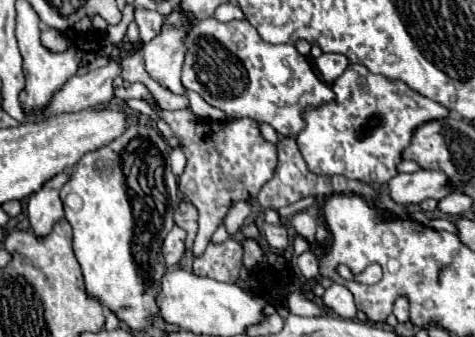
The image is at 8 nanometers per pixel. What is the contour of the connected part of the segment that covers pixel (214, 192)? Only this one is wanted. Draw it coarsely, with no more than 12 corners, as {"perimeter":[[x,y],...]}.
{"perimeter":[[189,108],[155,112],[187,156],[179,190],[199,210],[193,258],[277,166],[251,118],[211,130]]}

